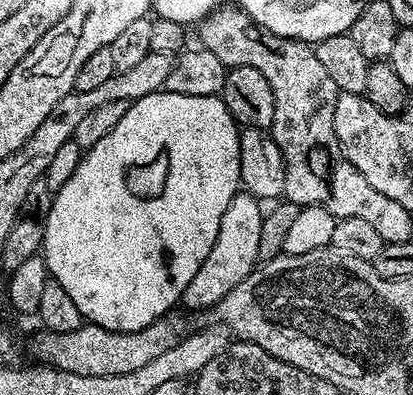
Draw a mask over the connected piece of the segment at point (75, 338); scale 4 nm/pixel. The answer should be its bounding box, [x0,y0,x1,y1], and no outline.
[30,312,184,376]

